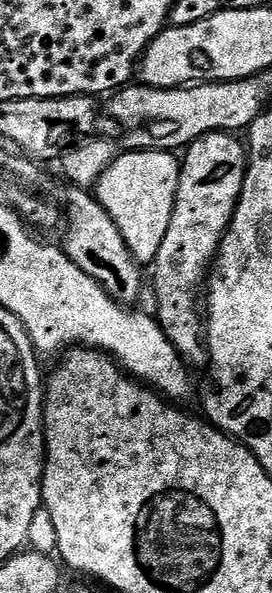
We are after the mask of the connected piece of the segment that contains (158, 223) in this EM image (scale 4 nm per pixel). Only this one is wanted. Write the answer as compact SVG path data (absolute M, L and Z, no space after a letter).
M124 151L113 157L94 186L96 200L108 212L110 219L118 223L133 255L142 263L155 262L158 247L162 247L162 239L166 239L166 227L170 227L174 215L181 164L181 158L172 151Z

